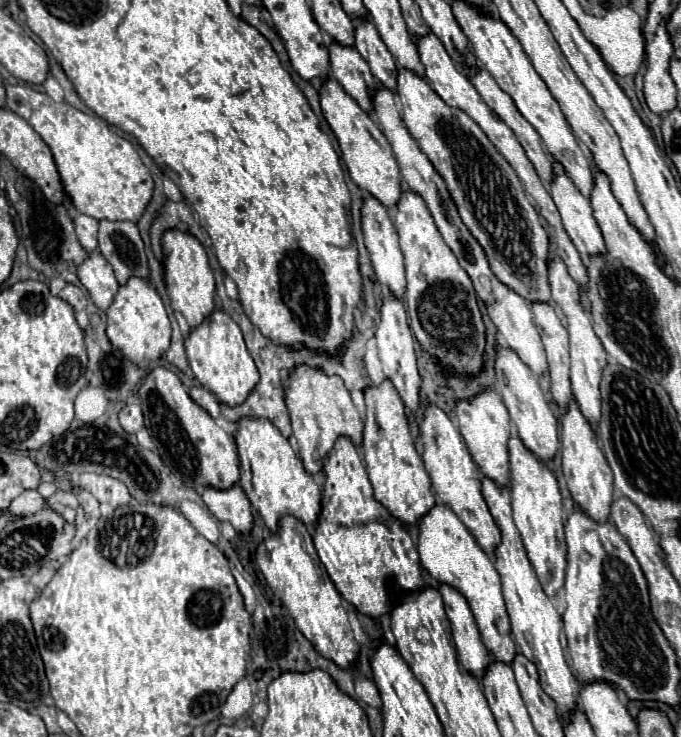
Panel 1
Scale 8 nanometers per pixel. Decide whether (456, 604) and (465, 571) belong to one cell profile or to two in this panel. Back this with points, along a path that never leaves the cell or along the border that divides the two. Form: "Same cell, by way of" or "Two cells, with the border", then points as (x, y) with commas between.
Two cells, with the border (440, 584), (448, 584), (465, 597), (479, 627), (483, 644), (492, 656), (492, 661)

